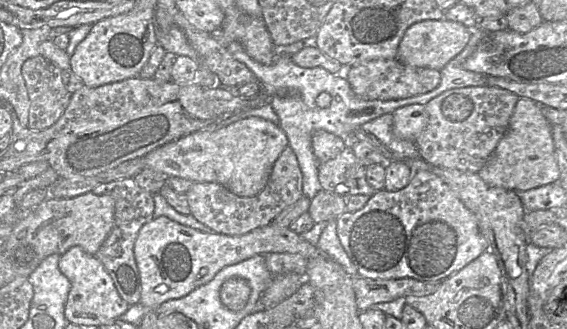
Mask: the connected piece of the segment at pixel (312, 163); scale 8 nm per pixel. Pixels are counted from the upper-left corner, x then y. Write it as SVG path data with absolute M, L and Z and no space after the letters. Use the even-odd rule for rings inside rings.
M479 27L471 29L471 37L464 50L440 70L441 81L435 89L424 94L397 100L364 100L359 98L346 79L346 69L342 73L331 74L322 67L302 68L291 60L291 56L278 56L272 65L264 65L252 59L239 42L232 41L227 49L234 59L246 65L256 76L262 90L267 94L269 103L279 118L279 126L286 134L288 145L296 155L303 176L303 195L312 200L322 190L318 177L318 167L321 162L314 155L312 148L312 137L315 131L324 130L345 140L350 133L363 124L384 114L392 114L398 108L411 104L426 105L450 89L485 86L488 76L465 69L464 62L475 51L478 43L487 32L494 31L484 31ZM322 92L330 94L332 99L331 104L326 108L320 108L315 103L316 97Z

